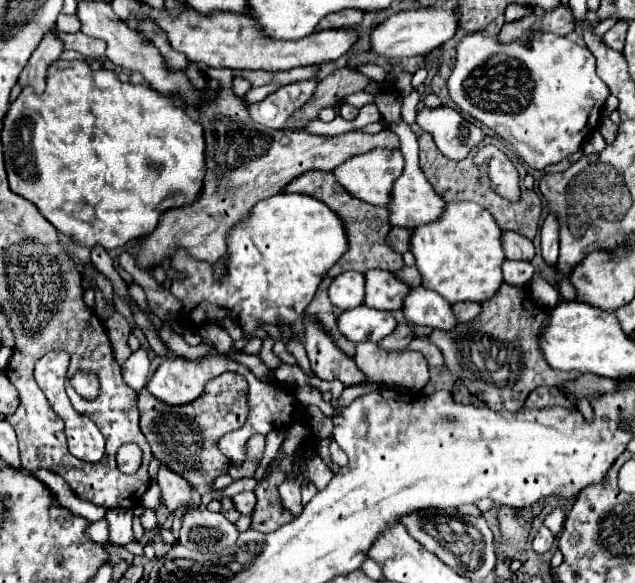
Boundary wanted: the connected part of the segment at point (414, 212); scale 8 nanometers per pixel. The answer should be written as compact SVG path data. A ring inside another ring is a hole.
M400 121L400 125L390 127L400 141L400 151L404 157L404 171L402 175L394 181L394 187L390 191L390 207L388 207L388 221L390 225L398 225L398 227L418 227L422 223L430 223L436 221L442 215L444 209L444 201L438 199L438 195L434 193L432 185L426 181L420 165L418 165L418 137L412 133L410 125L406 125L404 121Z

